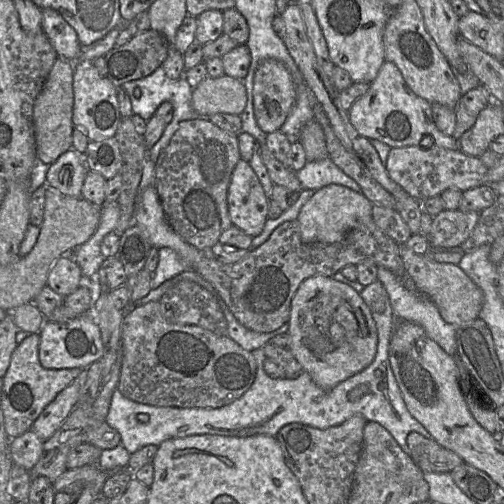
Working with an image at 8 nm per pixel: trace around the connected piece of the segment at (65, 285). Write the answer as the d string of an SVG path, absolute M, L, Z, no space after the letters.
M61 256L52 265L46 285L66 297L83 283L88 282L83 279L81 268L75 260L69 256Z

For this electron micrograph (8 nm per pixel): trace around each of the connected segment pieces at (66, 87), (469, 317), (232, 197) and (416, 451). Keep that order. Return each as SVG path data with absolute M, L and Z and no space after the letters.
M58 57L54 62L43 88L34 103L33 123L36 155L43 163L51 165L63 153L72 148L74 125L73 114L73 72L74 61Z
M400 245L399 248L407 277L437 306L445 322L459 327L478 318L483 304L483 292L458 265L436 262L427 254L419 255L406 245Z
M240 159L232 173L227 202L233 225L256 237L268 219L269 198L249 162Z
M417 432L407 436L410 456L423 473L445 473L464 463L456 453L442 447L435 439L425 438Z

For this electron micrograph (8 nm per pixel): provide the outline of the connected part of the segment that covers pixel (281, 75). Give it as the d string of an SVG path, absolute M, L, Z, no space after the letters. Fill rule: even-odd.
M265 59L254 75L253 109L256 122L265 133L279 131L296 100L291 74L279 61Z

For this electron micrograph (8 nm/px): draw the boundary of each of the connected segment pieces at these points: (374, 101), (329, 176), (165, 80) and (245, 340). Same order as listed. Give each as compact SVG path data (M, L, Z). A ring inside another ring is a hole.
M385 61L376 78L370 83L367 92L357 99L348 110L348 117L359 135L368 139L379 140L391 148L405 146L420 146L432 148L434 145L440 148L458 150L459 141L452 136L443 134L436 126L431 104L417 96L406 84L399 68L390 61Z
M326 157L318 161L309 161L296 172L303 189L317 191L330 184L346 186L361 193L360 186L346 175L333 161Z
M162 66L158 67L153 73L144 78L124 83L121 89L130 97L133 113L139 115L145 121L149 120L155 114L162 102L169 101L173 105L174 113L171 122L166 125L160 139L155 145L148 149L148 157L155 163L157 162L161 150L169 144L173 134L177 131L179 123L184 120L200 117L192 107L193 88L190 86L186 78L181 77L177 80L169 79ZM135 89L141 91L141 96L138 98L134 95Z
M219 298L218 303L227 321L228 336L247 351L264 347L272 338L286 333L289 329L289 324L285 323L275 331L268 333L249 330L239 323L221 298Z

